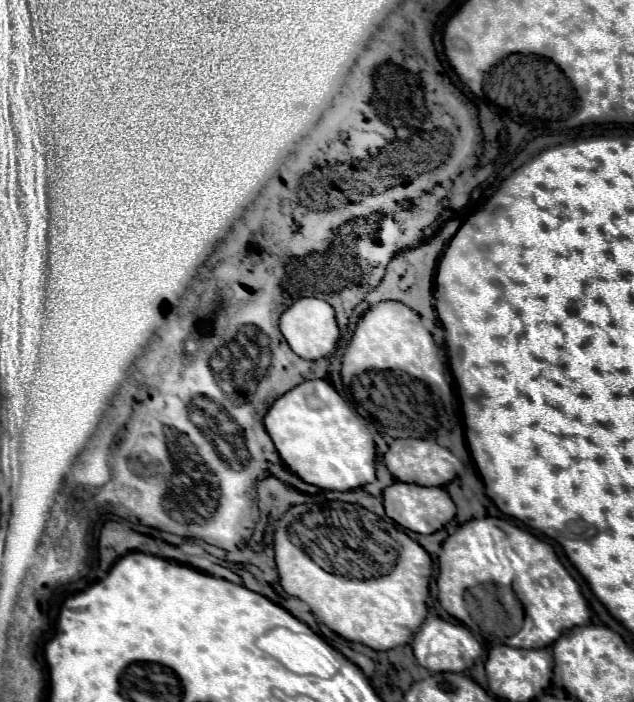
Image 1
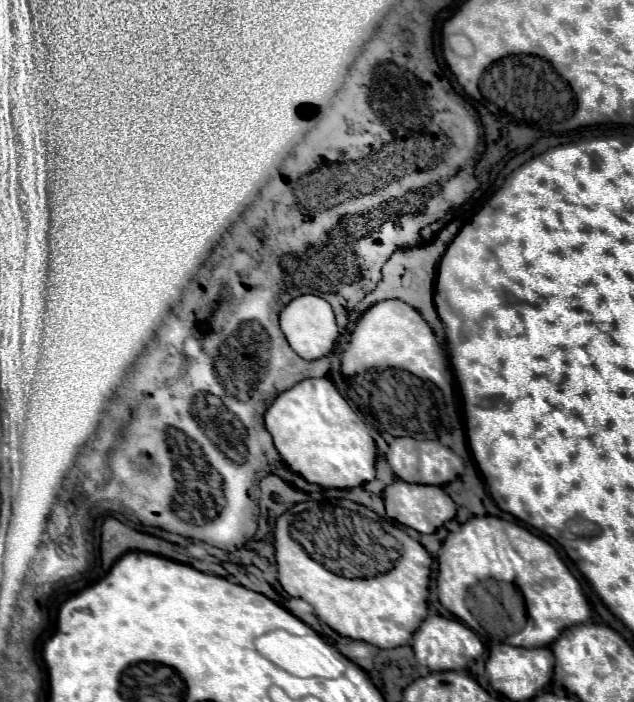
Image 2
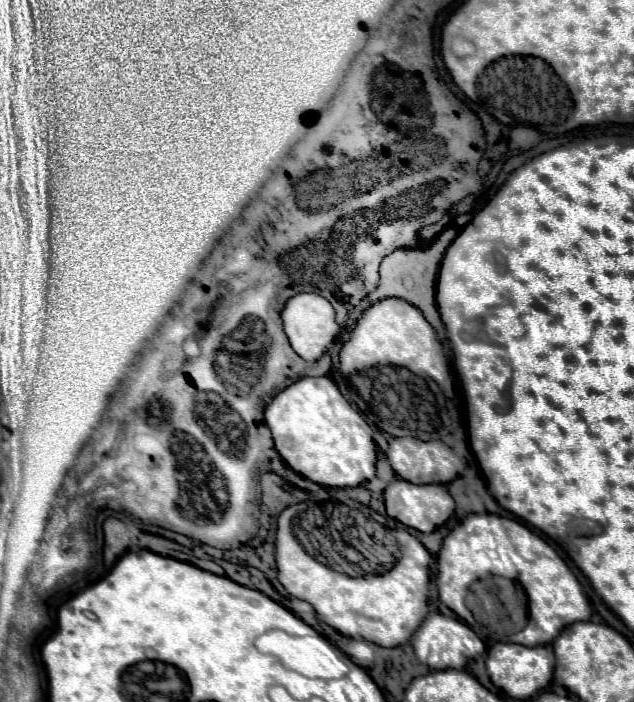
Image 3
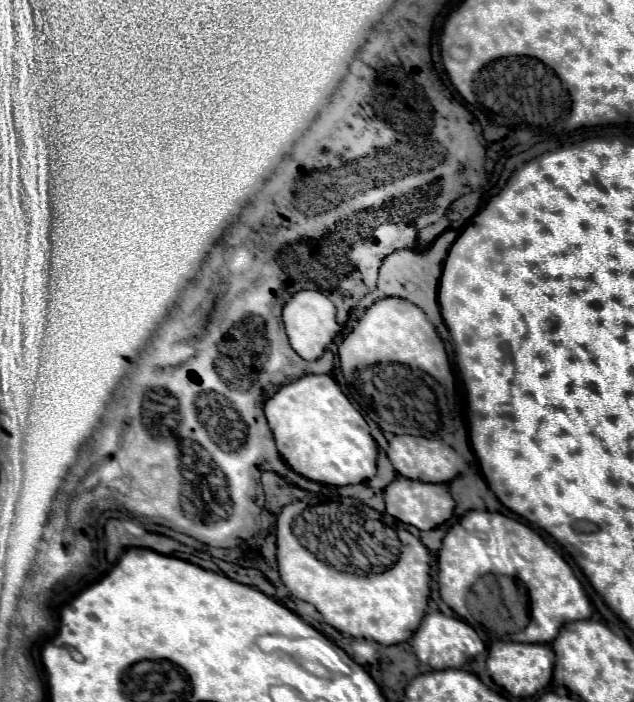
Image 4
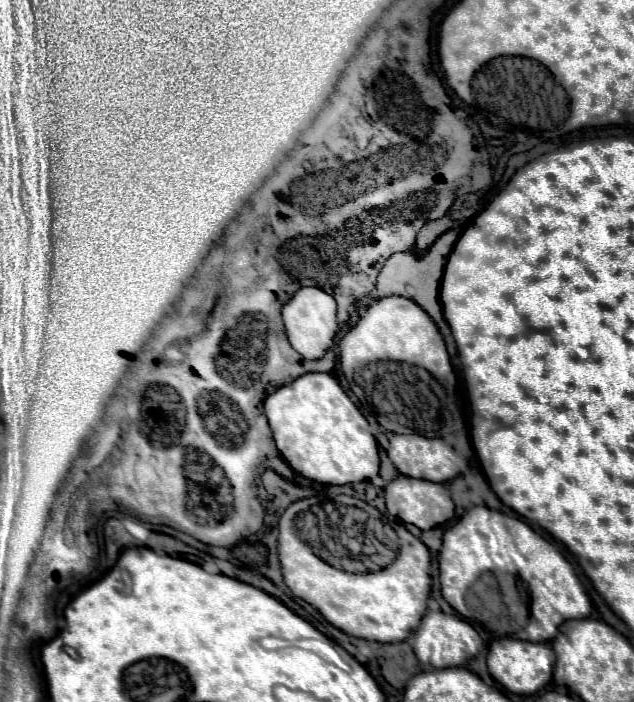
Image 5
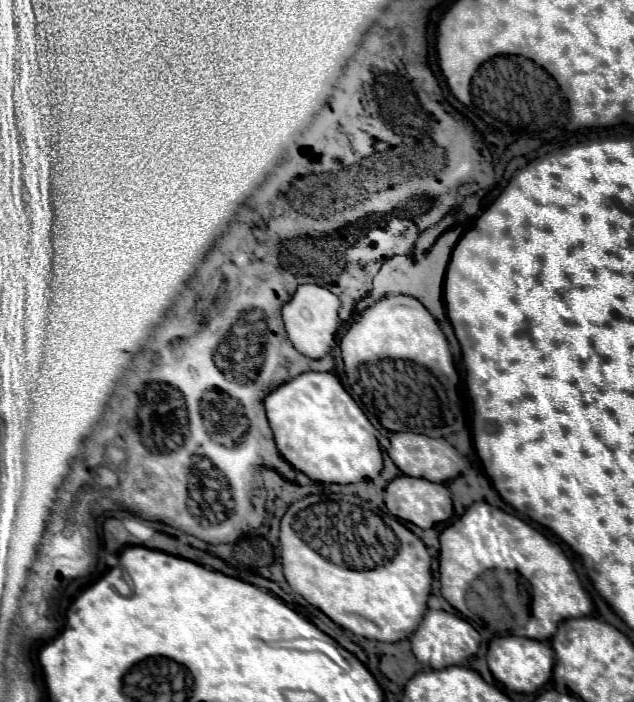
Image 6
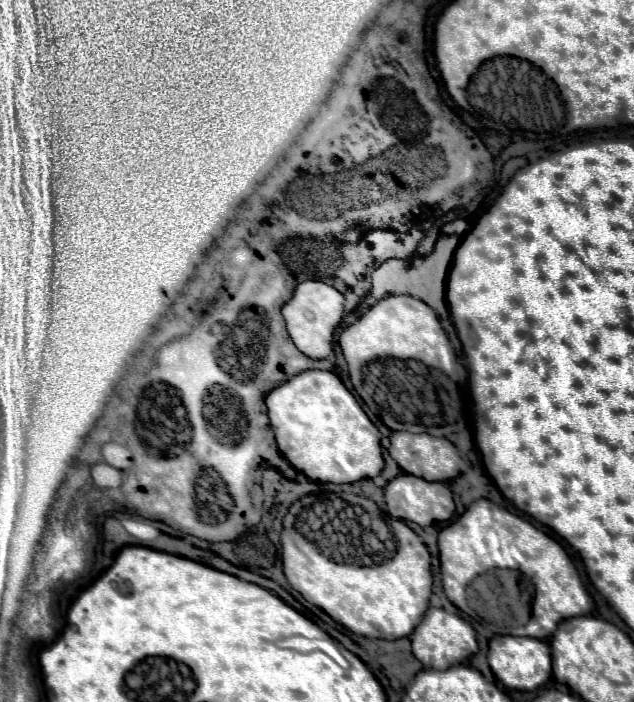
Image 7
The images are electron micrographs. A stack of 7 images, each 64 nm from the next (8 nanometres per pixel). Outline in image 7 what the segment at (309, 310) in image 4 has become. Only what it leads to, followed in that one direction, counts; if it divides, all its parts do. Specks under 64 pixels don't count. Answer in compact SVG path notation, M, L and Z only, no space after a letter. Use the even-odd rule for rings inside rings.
M306 280L296 286L292 300L282 306L282 316L286 320L286 330L292 342L302 354L306 354L308 358L318 358L318 360L328 358L332 354L334 328L340 324L344 316L344 296L326 282Z

